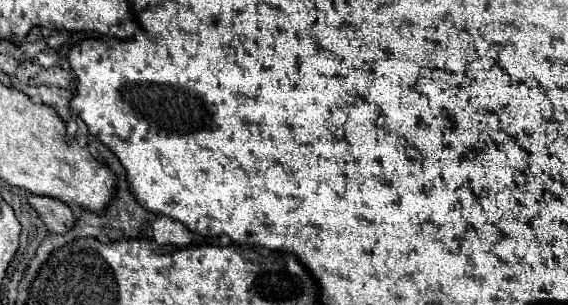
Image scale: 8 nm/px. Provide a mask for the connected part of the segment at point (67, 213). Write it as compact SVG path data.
M28 196L28 204L38 212L40 220L46 224L50 232L64 234L74 226L74 212L68 204L48 196Z

